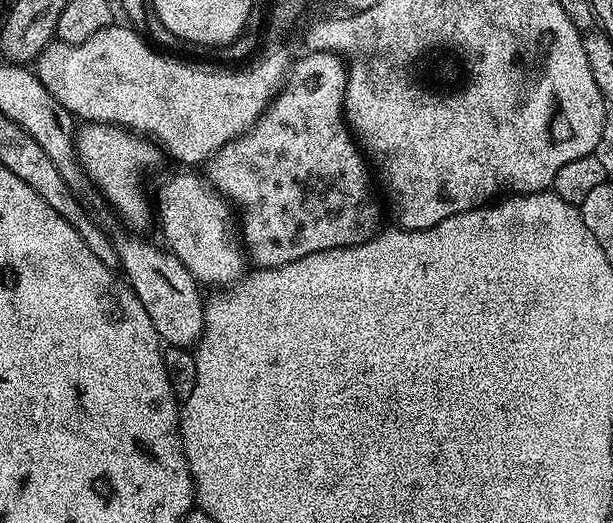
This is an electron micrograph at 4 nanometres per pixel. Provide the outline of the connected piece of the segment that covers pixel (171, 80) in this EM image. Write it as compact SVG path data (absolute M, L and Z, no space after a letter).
M111 23L104 31L96 31L96 35L92 35L92 39L88 39L79 45L65 45L63 41L55 40L46 46L36 60L36 72L40 80L44 83L44 87L48 87L48 91L52 94L58 103L70 112L75 118L81 119L86 123L97 123L100 125L117 125L124 129L129 129L143 138L153 138L155 142L167 154L170 153L178 161L183 161L183 166L198 167L209 161L210 156L216 151L220 151L220 147L227 145L229 141L235 141L240 135L244 135L253 125L260 119L262 112L270 106L270 102L281 91L282 86L286 83L288 70L292 65L292 57L289 57L284 50L278 49L275 53L270 53L267 57L259 56L251 69L242 69L246 67L211 67L206 63L195 63L193 60L181 61L178 57L169 57L166 53L157 53L152 46L146 42L147 38L143 34L137 33L132 27L125 24Z

